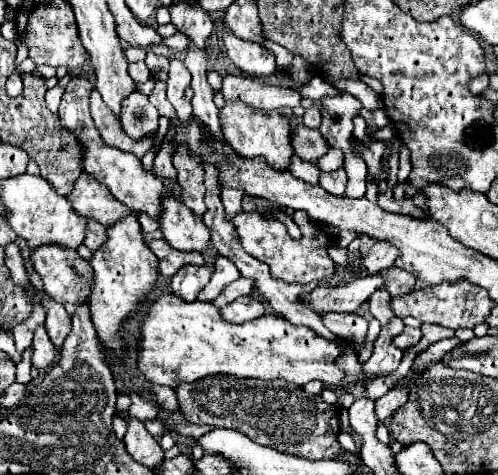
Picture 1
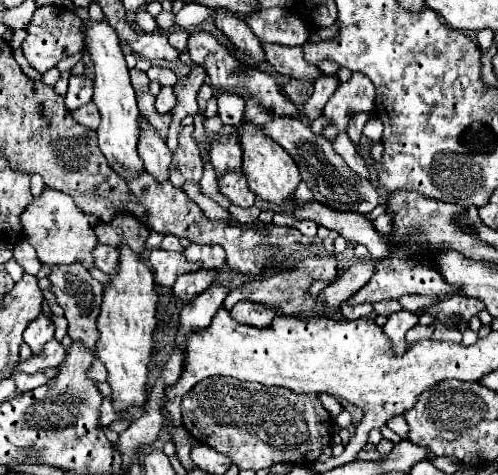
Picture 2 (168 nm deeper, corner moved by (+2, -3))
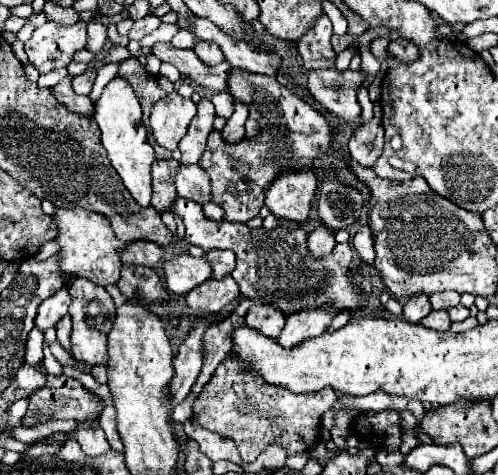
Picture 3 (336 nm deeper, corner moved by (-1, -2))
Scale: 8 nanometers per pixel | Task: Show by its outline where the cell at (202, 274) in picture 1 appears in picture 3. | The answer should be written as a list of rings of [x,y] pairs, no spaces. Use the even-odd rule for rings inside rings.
[[[227,276],[223,280],[207,280],[201,286],[197,286],[195,290],[191,290],[185,300],[189,304],[191,310],[201,312],[203,316],[217,316],[221,312],[223,306],[227,306],[229,302],[239,298],[239,286],[237,282]]]

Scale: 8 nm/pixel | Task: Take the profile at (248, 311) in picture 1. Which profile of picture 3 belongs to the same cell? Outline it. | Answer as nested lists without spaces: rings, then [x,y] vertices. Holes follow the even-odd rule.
[[[253,306],[245,322],[269,338],[277,338],[285,326],[285,314],[273,306]]]

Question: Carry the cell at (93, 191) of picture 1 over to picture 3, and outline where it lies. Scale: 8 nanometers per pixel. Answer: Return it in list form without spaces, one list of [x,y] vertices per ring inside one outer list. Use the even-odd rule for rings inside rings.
[[[131,242],[121,252],[121,262],[125,266],[155,266],[163,256],[163,248],[153,242]]]

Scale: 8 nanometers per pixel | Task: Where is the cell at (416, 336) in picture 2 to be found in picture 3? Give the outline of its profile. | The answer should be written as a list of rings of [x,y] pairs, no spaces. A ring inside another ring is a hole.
[[[431,312],[429,316],[425,316],[421,320],[421,324],[425,328],[431,328],[431,330],[449,330],[451,328],[451,318],[447,312]]]

